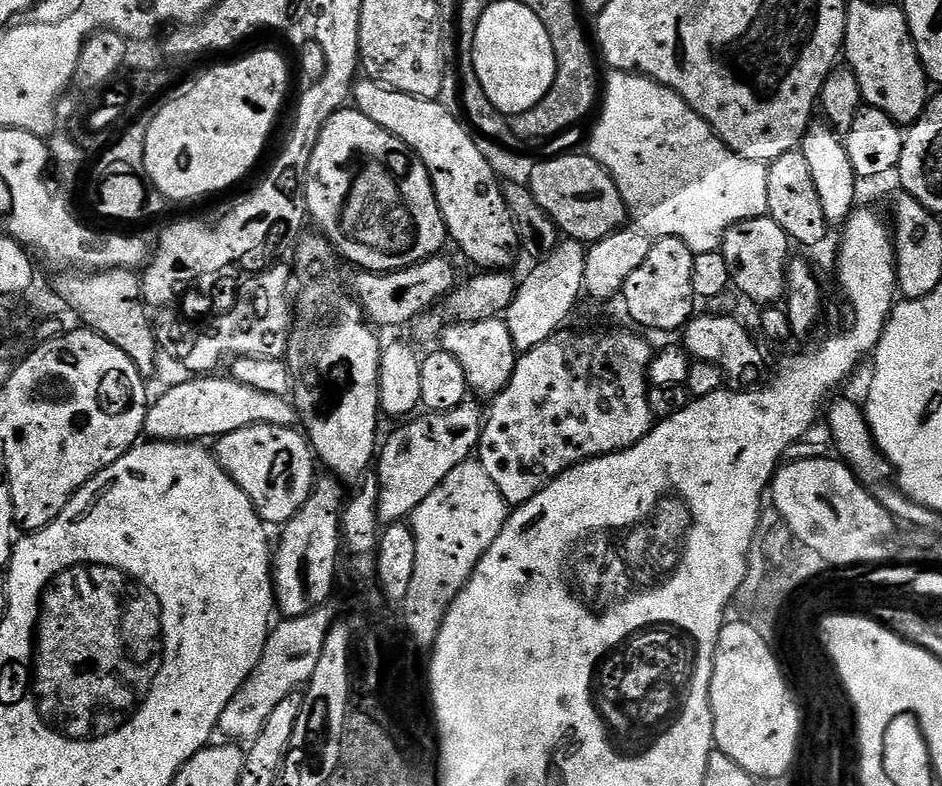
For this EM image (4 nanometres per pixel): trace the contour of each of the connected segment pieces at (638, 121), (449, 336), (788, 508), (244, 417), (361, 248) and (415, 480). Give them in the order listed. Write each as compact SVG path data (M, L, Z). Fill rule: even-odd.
M616 69L609 71L606 78L606 94L602 96L600 111L602 114L598 124L590 138L590 149L588 154L593 160L607 170L612 176L612 180L618 186L619 193L622 194L623 202L628 208L629 219L633 227L642 230L652 239L662 237L678 237L684 241L693 253L698 250L705 250L706 253L719 251L723 245L726 230L740 221L750 218L767 215L767 183L769 181L768 167L765 161L742 158L738 153L725 146L725 142L712 127L694 109L685 102L681 96L672 88L664 84L651 80L647 76L639 76L636 73L622 72Z
M491 316L485 320L461 324L448 322L439 329L438 336L440 336L439 347L454 354L462 370L466 370L466 382L477 397L495 398L508 385L516 369L518 353L510 338L507 319Z
M812 456L809 460L789 459L777 468L770 485L770 504L772 500L777 514L784 519L784 528L797 539L800 546L812 544L812 550L821 552L828 556L828 560L836 560L839 564L848 564L848 560L876 560L876 556L892 554L894 547L882 541L884 536L888 536L894 517L884 516L884 507L843 460L831 459L827 460L824 456Z
M204 374L188 379L192 380L184 380L166 389L157 400L155 397L149 403L143 430L149 441L208 442L208 439L211 441L251 424L290 428L297 423L296 406L291 399L254 390L231 378L223 380L220 374Z
M352 106L341 108L326 122L326 126L322 126L322 134L314 146L314 154L310 158L308 167L308 177L304 183L304 203L311 223L313 220L320 227L317 228L319 235L323 236L339 255L341 252L350 263L357 264L355 266L357 269L366 272L397 272L400 268L409 268L420 264L423 260L429 260L431 256L441 255L445 251L444 243L447 245L450 240L448 228L442 218L442 210L438 206L438 198L434 194L432 179L424 163L408 149L406 142L402 142L392 132L382 130L382 126L378 126L378 122L370 122L370 118L366 118L366 114L357 112Z
M469 398L446 413L417 415L401 423L404 425L385 444L383 441L374 464L374 476L380 485L376 514L381 525L407 521L414 509L438 490L442 478L479 449L480 430L486 419L485 409L480 409L479 403L479 399Z

